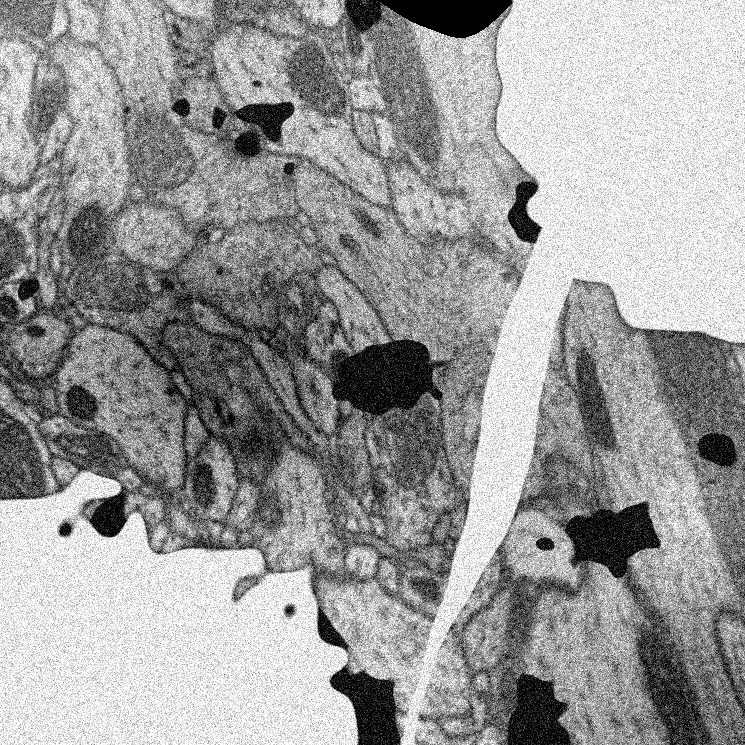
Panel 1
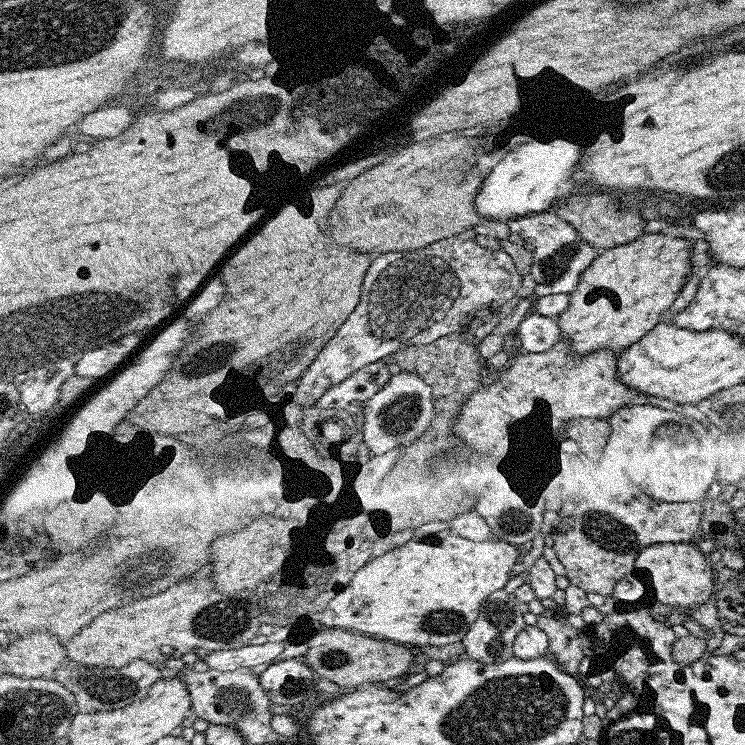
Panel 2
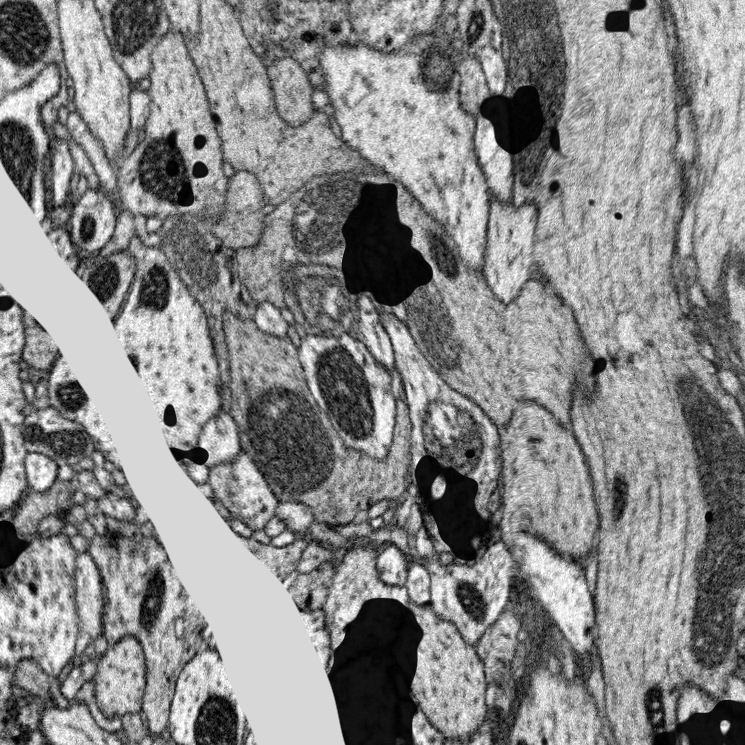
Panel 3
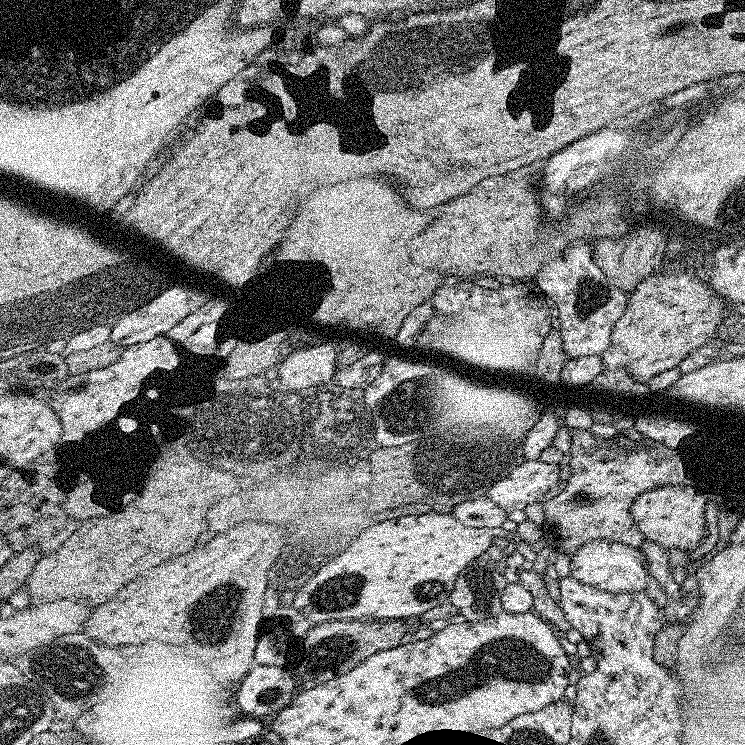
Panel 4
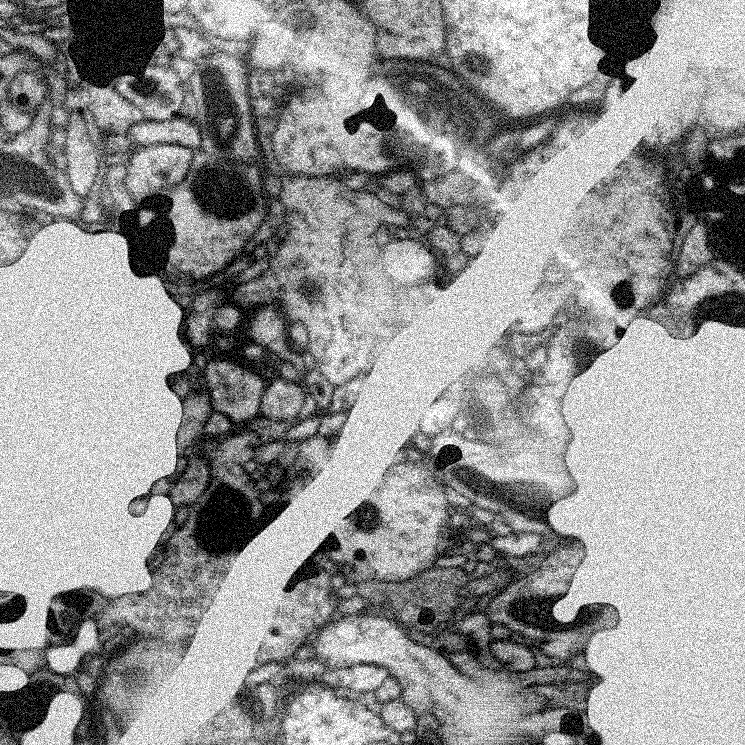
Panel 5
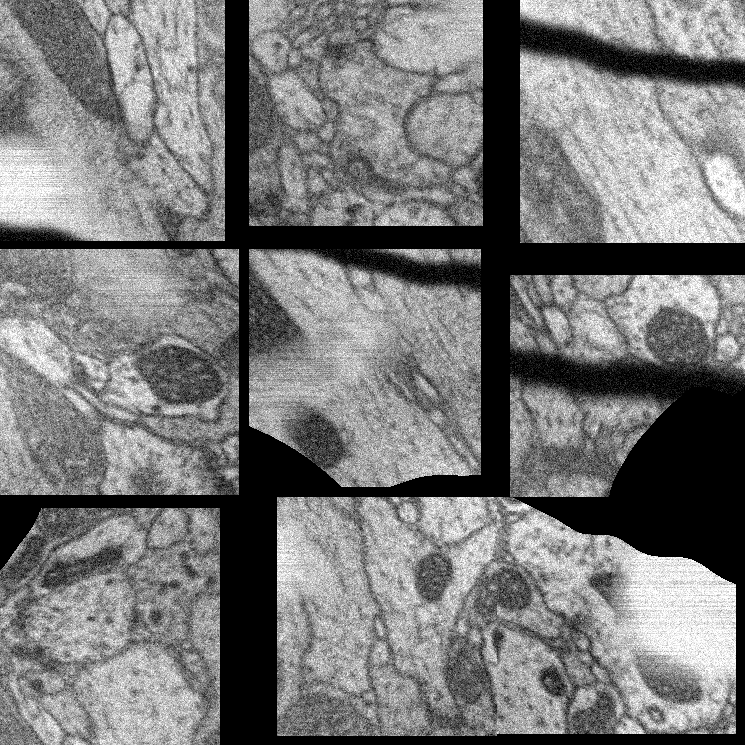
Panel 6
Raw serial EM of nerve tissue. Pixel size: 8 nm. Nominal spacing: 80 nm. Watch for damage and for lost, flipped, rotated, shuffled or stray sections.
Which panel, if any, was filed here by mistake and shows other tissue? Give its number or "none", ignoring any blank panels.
5

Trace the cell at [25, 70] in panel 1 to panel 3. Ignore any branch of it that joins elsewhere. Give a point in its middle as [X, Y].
[101, 92]

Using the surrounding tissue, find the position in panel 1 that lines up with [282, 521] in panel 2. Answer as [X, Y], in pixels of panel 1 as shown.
[196, 251]

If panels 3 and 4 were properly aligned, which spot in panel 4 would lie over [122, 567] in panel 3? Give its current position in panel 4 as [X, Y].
[578, 533]

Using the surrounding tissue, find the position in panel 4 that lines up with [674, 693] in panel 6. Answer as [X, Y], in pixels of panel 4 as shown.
[526, 650]

